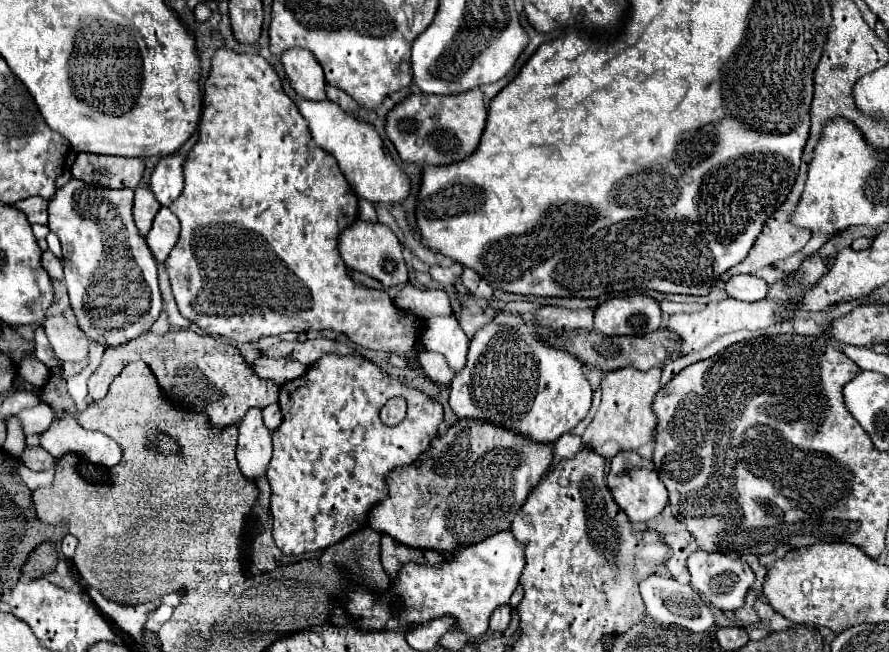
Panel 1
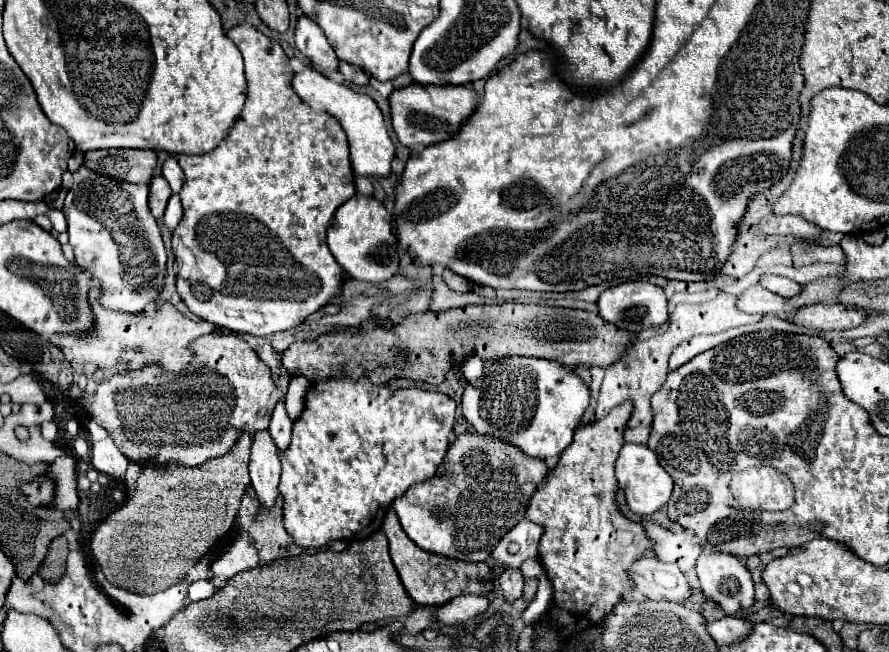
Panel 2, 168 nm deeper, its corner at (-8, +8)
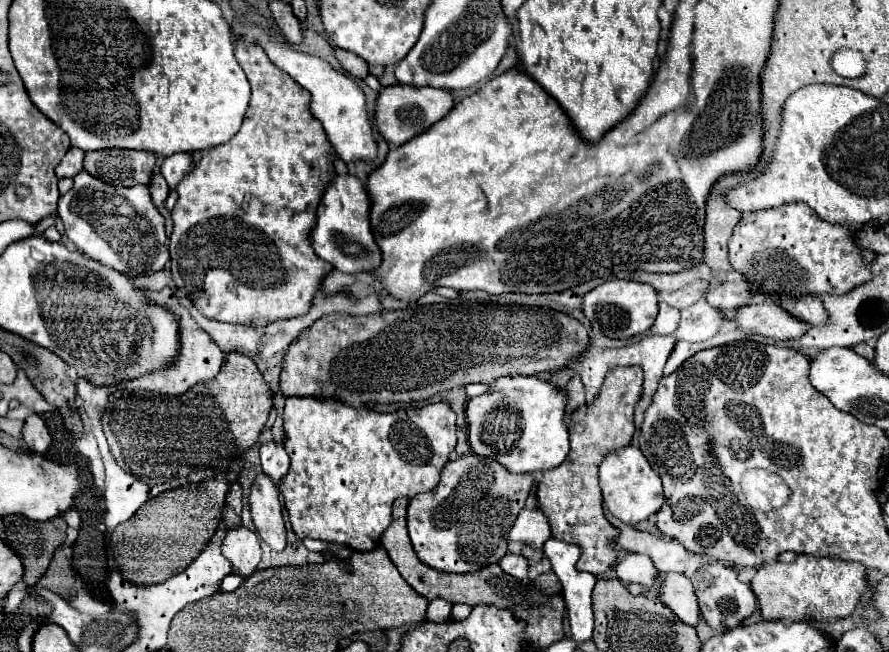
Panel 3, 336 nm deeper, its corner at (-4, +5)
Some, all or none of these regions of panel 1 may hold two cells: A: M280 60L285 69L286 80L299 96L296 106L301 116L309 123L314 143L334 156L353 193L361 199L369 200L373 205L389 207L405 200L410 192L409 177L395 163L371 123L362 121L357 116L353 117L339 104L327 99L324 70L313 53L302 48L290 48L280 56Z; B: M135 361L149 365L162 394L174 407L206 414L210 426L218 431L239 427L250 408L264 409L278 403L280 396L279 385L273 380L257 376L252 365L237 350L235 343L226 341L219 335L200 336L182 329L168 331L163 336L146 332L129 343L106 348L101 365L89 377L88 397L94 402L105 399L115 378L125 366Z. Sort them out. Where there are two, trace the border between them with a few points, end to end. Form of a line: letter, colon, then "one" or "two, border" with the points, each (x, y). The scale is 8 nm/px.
A: two, border (299, 97), (302, 96), (314, 100), (326, 99)
B: one

